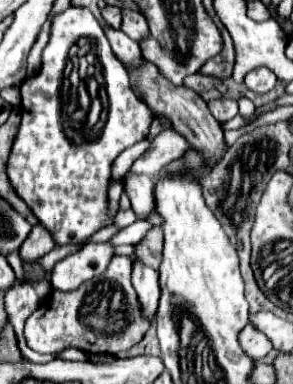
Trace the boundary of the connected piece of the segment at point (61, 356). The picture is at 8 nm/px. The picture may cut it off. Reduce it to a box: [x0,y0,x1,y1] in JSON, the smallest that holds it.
[56,348,88,360]

